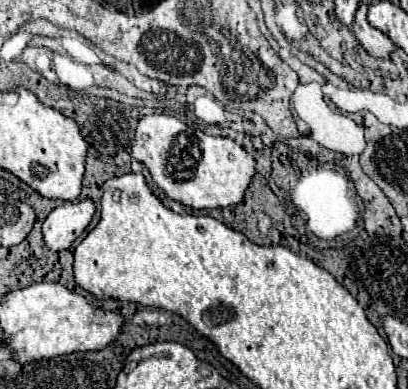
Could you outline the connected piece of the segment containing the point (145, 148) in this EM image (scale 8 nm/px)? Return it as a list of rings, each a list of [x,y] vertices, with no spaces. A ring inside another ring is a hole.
[[[166,114],[144,116],[138,122],[132,158],[148,168],[152,180],[166,192],[166,196],[194,210],[240,204],[256,166],[256,160],[234,140],[208,136],[202,130],[190,128],[178,118]]]

